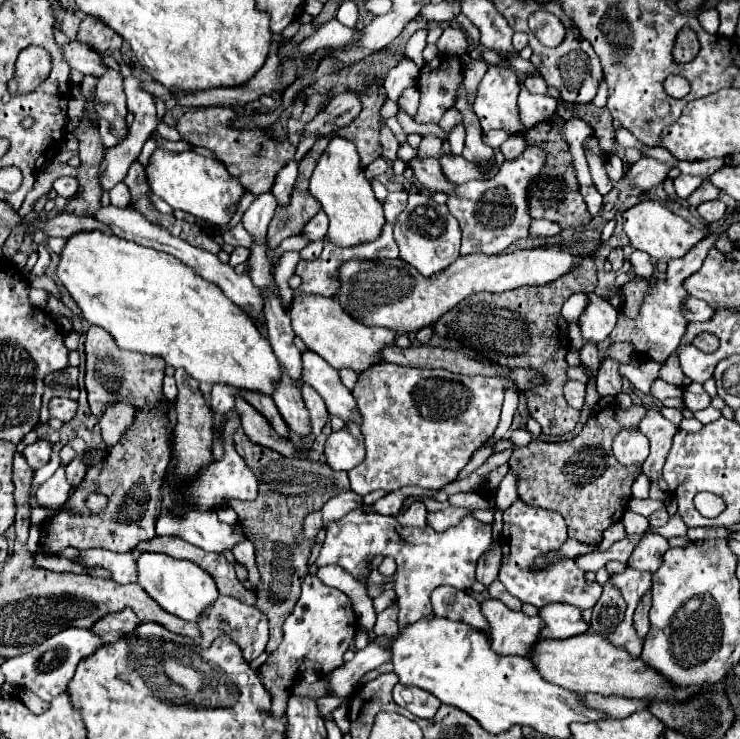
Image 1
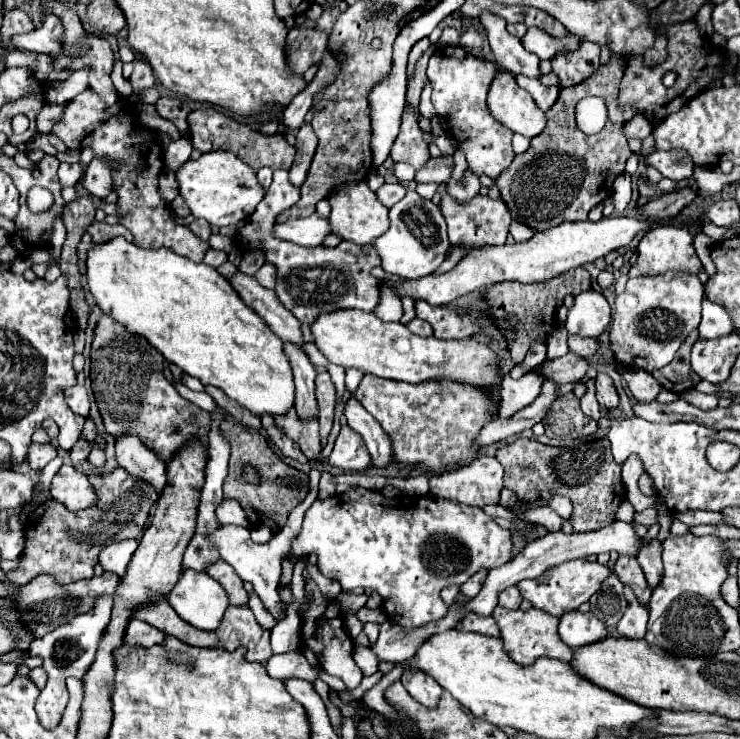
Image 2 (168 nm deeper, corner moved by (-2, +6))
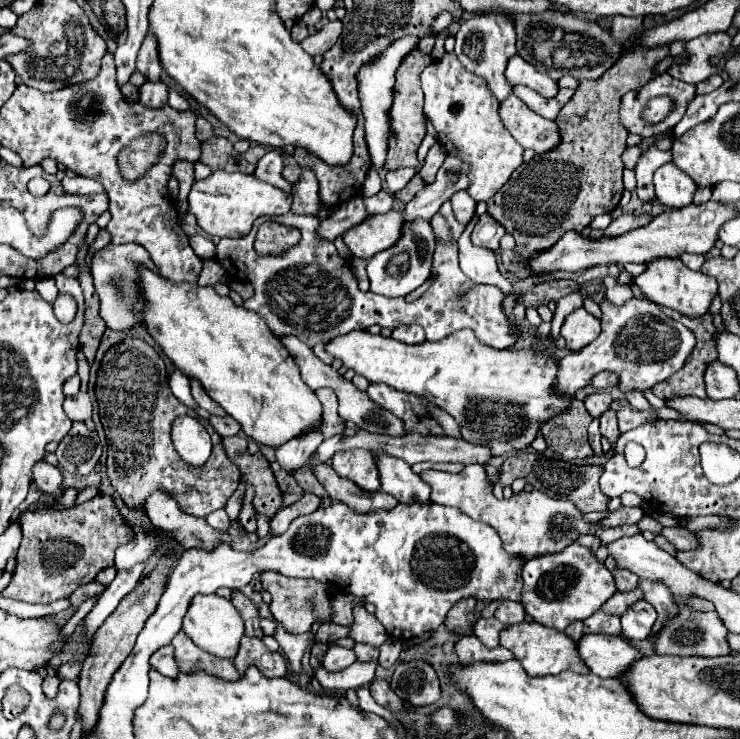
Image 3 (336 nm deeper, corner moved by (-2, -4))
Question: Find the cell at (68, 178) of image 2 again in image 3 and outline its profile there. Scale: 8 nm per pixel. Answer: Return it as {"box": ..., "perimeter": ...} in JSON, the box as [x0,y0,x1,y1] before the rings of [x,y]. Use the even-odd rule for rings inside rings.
{"box":[62,176,104,194],"perimeter":[[[76,176],[76,178],[64,178],[62,186],[66,188],[66,192],[74,192],[74,194],[100,194],[104,192],[104,186],[84,178],[84,176]]]}

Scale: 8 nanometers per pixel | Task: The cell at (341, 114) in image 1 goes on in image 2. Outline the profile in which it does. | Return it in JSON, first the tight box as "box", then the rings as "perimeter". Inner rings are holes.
{"box":[290,124,318,186],"perimeter":[[[302,124],[296,134],[296,158],[290,168],[290,182],[294,182],[294,186],[300,186],[304,182],[314,150],[316,150],[316,144],[318,144],[318,138],[312,132],[312,126]]]}

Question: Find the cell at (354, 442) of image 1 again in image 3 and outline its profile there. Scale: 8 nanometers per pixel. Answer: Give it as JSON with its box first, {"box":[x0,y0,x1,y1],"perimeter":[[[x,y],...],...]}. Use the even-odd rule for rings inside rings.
{"box":[332,448,380,492],"perimeter":[[[352,448],[346,452],[338,452],[338,456],[334,456],[332,460],[332,468],[338,472],[338,476],[352,480],[356,486],[360,486],[366,492],[380,490],[376,456],[368,450]]]}

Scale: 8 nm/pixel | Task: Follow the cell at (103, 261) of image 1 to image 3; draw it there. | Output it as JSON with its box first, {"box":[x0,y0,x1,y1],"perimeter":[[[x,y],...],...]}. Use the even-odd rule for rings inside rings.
{"box":[140,268,322,448],"perimeter":[[[140,268],[140,276],[144,322],[148,332],[176,368],[180,368],[186,376],[200,380],[200,384],[206,388],[206,394],[218,402],[228,416],[240,422],[248,438],[270,448],[280,448],[288,440],[300,438],[308,430],[320,426],[322,404],[318,402],[314,390],[302,382],[296,360],[256,312],[236,306],[230,298],[218,296],[212,286],[204,288],[198,284],[170,284],[170,280],[148,268]]]}

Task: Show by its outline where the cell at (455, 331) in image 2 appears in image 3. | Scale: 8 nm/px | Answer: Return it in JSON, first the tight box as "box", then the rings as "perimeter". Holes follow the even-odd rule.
{"box":[216,200,520,348],"perimeter":[[[450,200],[446,201],[439,212],[445,217],[450,228],[450,242],[442,242],[436,236],[436,250],[432,260],[432,284],[416,300],[390,300],[374,292],[360,292],[356,278],[350,270],[348,260],[336,254],[332,242],[318,236],[320,220],[316,216],[276,216],[274,222],[290,228],[298,228],[302,240],[298,246],[288,250],[284,256],[258,256],[254,250],[256,230],[262,222],[272,218],[260,218],[254,222],[254,228],[244,238],[222,238],[216,244],[216,260],[234,280],[244,280],[254,286],[254,296],[244,300],[244,308],[254,310],[264,318],[270,330],[278,336],[296,336],[298,340],[314,346],[328,344],[336,336],[342,336],[352,330],[366,330],[372,324],[382,328],[396,328],[404,324],[418,324],[426,332],[426,340],[442,340],[456,330],[472,328],[484,344],[492,348],[510,348],[518,342],[520,330],[508,320],[502,308],[504,292],[496,286],[474,284],[464,276],[458,266],[458,238],[465,230],[454,213]]]}

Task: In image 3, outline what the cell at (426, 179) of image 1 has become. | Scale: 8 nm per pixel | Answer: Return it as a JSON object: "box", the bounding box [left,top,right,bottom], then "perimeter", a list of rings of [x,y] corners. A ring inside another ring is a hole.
{"box":[384,48,432,170],"perimeter":[[[414,48],[398,66],[396,70],[396,84],[394,84],[394,98],[390,106],[390,136],[388,136],[388,156],[384,162],[386,170],[396,170],[404,166],[416,166],[416,152],[426,134],[426,118],[422,112],[424,94],[420,88],[420,72],[432,62],[430,54],[422,54]]]}

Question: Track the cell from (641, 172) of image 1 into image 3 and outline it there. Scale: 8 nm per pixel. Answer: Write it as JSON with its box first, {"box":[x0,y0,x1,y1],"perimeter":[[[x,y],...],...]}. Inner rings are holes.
{"box":[654,162,698,208],"perimeter":[[[672,162],[664,164],[654,172],[654,186],[658,202],[670,208],[682,208],[692,204],[692,196],[698,188],[694,180],[690,180],[690,176],[686,176],[680,168],[674,168]]]}

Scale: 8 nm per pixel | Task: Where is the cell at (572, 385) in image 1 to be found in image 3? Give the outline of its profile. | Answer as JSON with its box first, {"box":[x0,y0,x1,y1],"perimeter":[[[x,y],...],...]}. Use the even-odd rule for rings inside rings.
{"box":[584,394,612,418],"perimeter":[[[592,394],[584,400],[586,404],[586,410],[592,418],[598,418],[602,412],[606,412],[612,404],[612,396],[610,394]]]}

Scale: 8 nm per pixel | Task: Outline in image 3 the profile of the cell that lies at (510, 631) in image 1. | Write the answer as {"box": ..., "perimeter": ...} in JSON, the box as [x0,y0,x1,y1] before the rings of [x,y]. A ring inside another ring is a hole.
{"box":[500,622,590,676],"perimeter":[[[520,622],[520,624],[510,626],[506,632],[502,632],[500,644],[514,654],[514,658],[526,668],[526,672],[530,676],[560,674],[564,670],[572,670],[572,672],[578,672],[578,674],[588,674],[590,672],[586,668],[586,664],[582,662],[580,654],[578,654],[578,642],[574,642],[572,638],[568,638],[560,630],[546,628],[546,626],[538,624],[538,622],[530,622],[530,624]]]}

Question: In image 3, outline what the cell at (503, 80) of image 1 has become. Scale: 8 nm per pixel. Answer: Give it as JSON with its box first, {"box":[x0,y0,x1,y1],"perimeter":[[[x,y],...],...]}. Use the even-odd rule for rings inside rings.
{"box":[500,94,560,154],"perimeter":[[[514,94],[500,104],[500,118],[504,128],[522,148],[532,148],[536,154],[558,148],[560,134],[556,122],[550,122],[522,104]]]}

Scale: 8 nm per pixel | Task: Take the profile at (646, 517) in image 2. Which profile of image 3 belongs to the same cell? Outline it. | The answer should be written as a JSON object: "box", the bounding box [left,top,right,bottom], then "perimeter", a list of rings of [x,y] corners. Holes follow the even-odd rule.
{"box":[420,464,640,560],"perimeter":[[[470,464],[460,474],[426,470],[420,476],[432,486],[432,496],[430,496],[432,502],[440,506],[454,506],[462,510],[466,516],[470,516],[472,520],[486,522],[498,532],[504,550],[524,560],[562,552],[566,546],[574,544],[584,534],[592,534],[602,544],[610,544],[622,536],[632,536],[640,532],[636,524],[634,526],[610,526],[610,528],[600,528],[596,524],[590,524],[584,520],[584,514],[578,510],[574,502],[550,498],[542,494],[540,490],[532,490],[532,492],[522,490],[518,494],[512,494],[510,500],[506,498],[498,500],[493,494],[493,487],[488,484],[484,466],[480,464]]]}

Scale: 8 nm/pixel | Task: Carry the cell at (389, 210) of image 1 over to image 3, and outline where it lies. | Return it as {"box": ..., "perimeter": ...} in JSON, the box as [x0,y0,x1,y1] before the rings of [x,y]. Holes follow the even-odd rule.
{"box":[364,190,394,216],"perimeter":[[[380,190],[380,192],[374,194],[374,196],[364,198],[364,206],[366,206],[366,210],[368,210],[372,216],[392,210],[392,202],[394,202],[392,194],[388,194],[388,192],[384,192],[384,190]]]}

